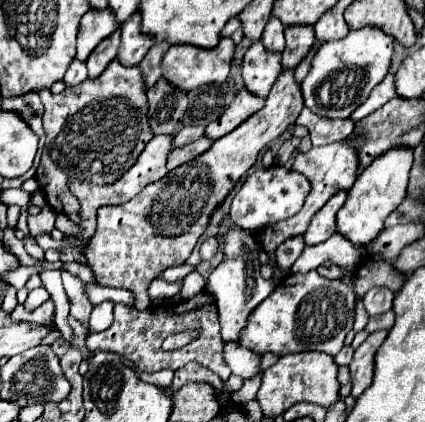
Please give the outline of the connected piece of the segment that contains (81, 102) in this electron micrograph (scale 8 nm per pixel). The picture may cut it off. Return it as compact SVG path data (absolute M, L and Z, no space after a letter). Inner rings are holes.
M115 58L101 76L87 78L79 86L65 88L61 94L51 94L49 88L41 88L39 96L45 104L43 128L47 140L35 178L45 192L47 204L57 214L79 214L75 210L75 196L67 194L69 182L73 178L87 178L97 186L117 182L153 138L147 122L149 104L141 68L125 68Z

